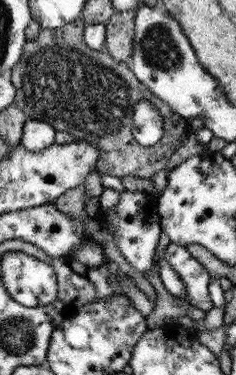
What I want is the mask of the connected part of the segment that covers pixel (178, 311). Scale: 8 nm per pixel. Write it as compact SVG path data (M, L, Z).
M166 233L165 235L161 235L161 251L157 251L157 259L153 260L153 271L145 273L157 295L157 300L154 303L155 308L145 318L145 324L147 324L148 329L169 326L164 321L166 317L177 320L178 317L184 314L187 314L193 318L193 320L198 321L198 324L203 324L203 320L205 320L205 316L207 315L207 312L201 311L201 309L191 306L188 302L185 303L185 301L181 301L171 295L161 281L159 275L159 259L163 258L163 255L165 254L164 251L170 243L171 240Z

